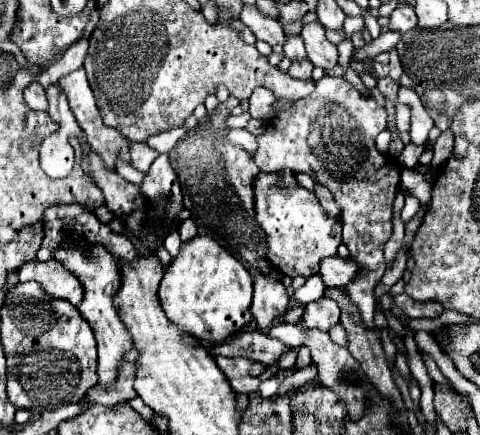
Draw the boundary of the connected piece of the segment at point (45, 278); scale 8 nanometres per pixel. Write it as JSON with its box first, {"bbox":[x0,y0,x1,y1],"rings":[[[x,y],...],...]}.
{"bbox":[19,259,83,305],"rings":[[[55,259],[27,261],[19,269],[19,279],[39,281],[47,293],[65,299],[73,305],[79,305],[79,301],[83,299],[83,287],[79,285],[77,277],[71,275],[71,271],[63,269],[63,265],[59,265]]]}

